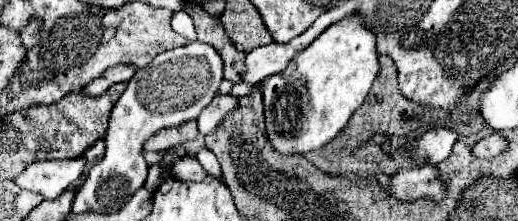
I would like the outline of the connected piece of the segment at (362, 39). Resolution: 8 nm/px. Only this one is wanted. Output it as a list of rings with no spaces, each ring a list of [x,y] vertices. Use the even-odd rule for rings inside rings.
[[[349,16],[347,20],[335,22],[327,28],[309,48],[299,52],[295,60],[287,66],[285,72],[265,78],[259,86],[263,90],[265,100],[265,124],[267,136],[273,148],[279,154],[305,154],[329,144],[349,122],[353,112],[363,104],[377,72],[379,72],[379,54],[375,48],[375,36],[363,24],[359,24],[359,16]]]

